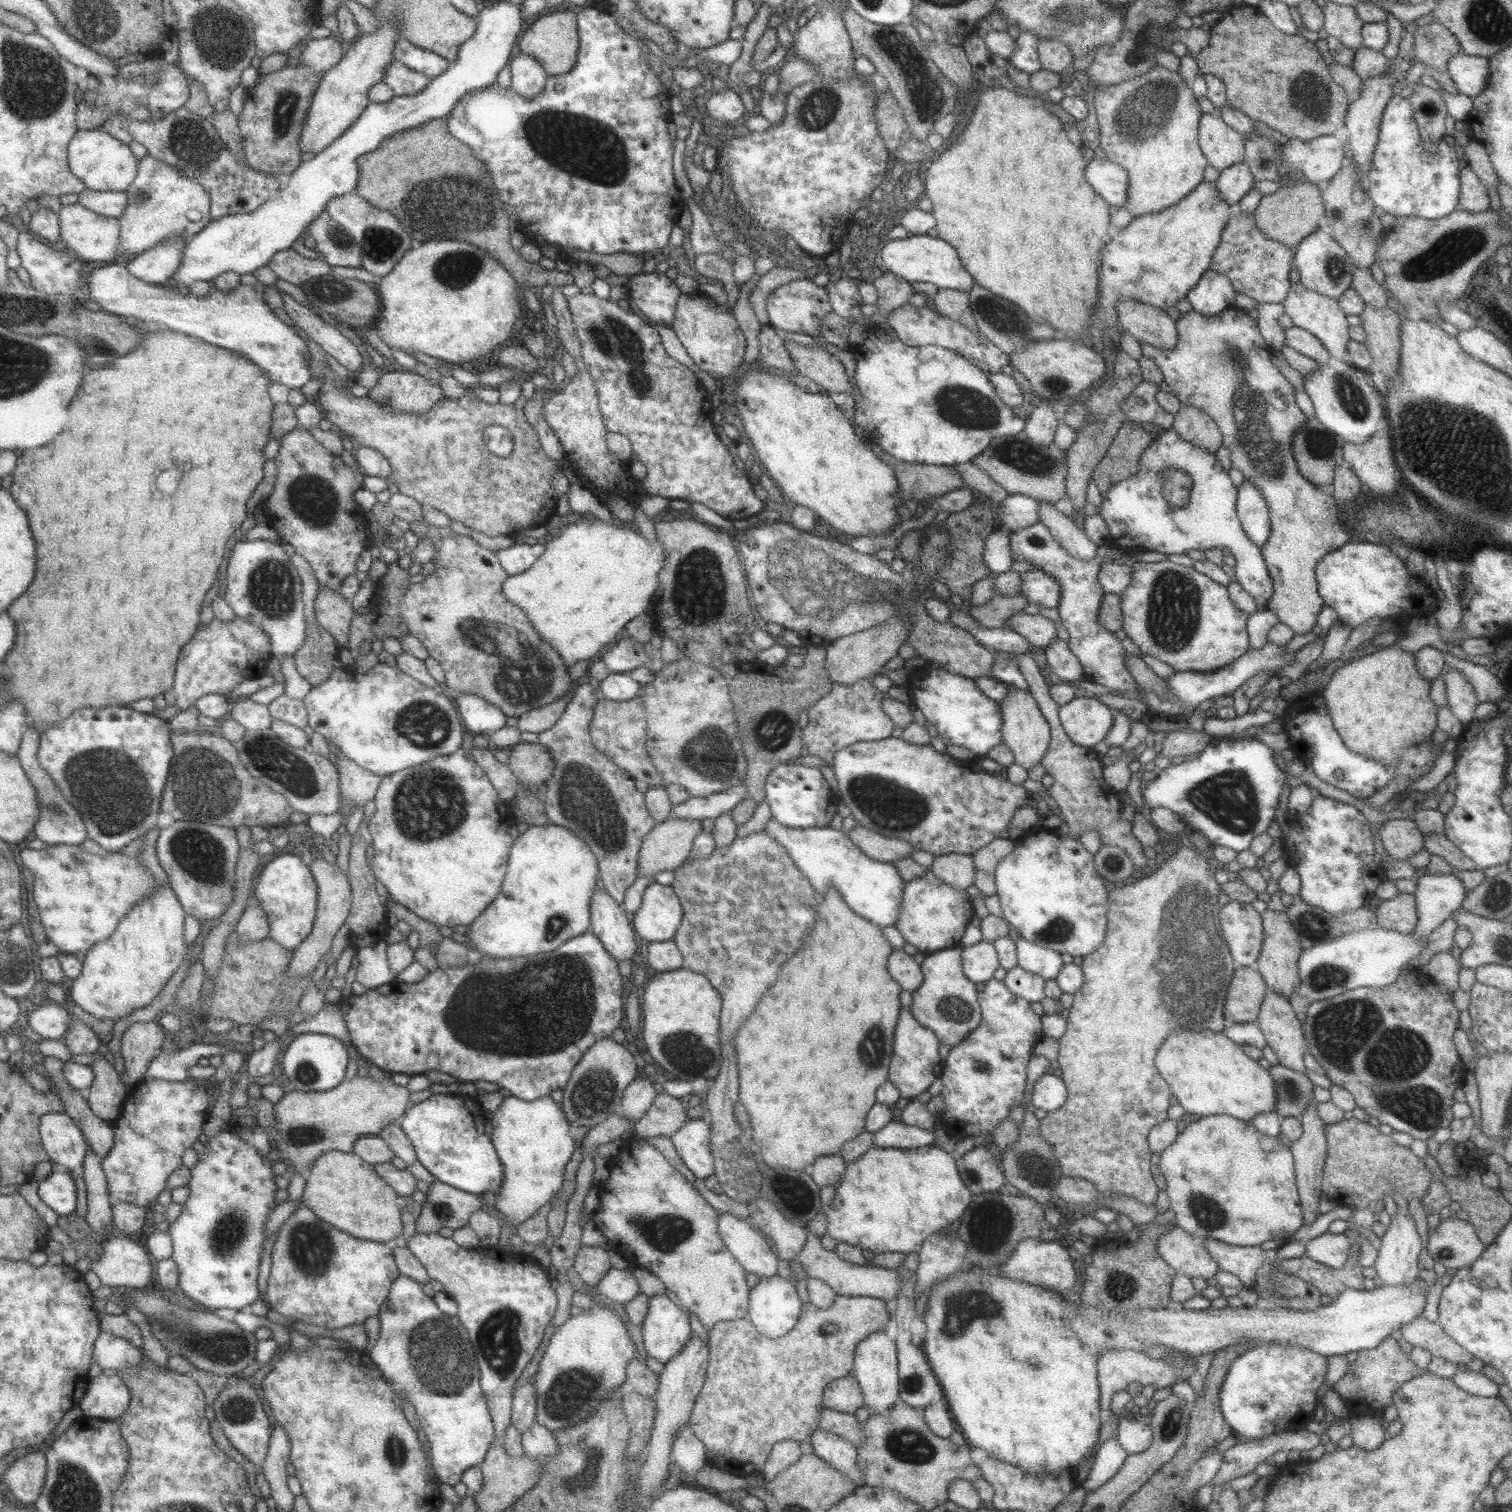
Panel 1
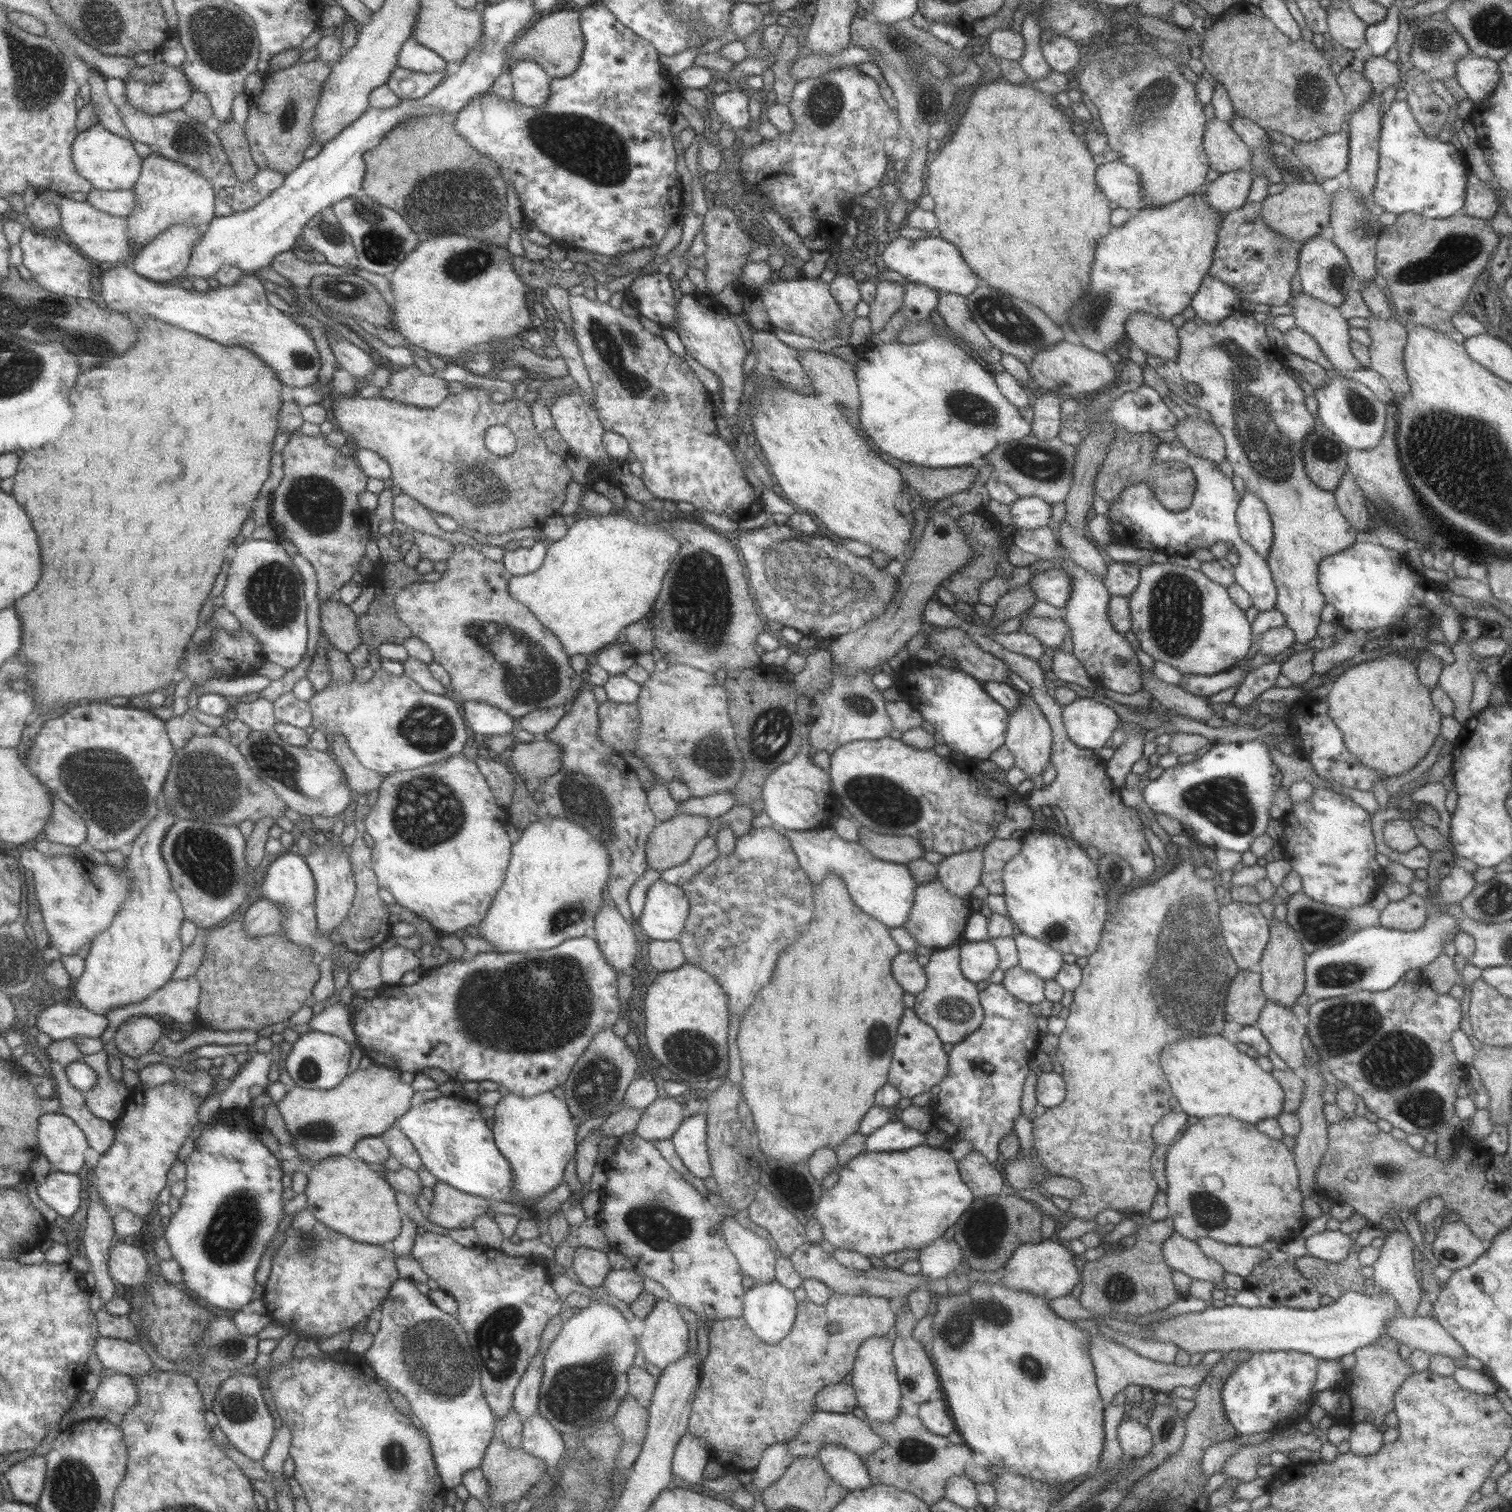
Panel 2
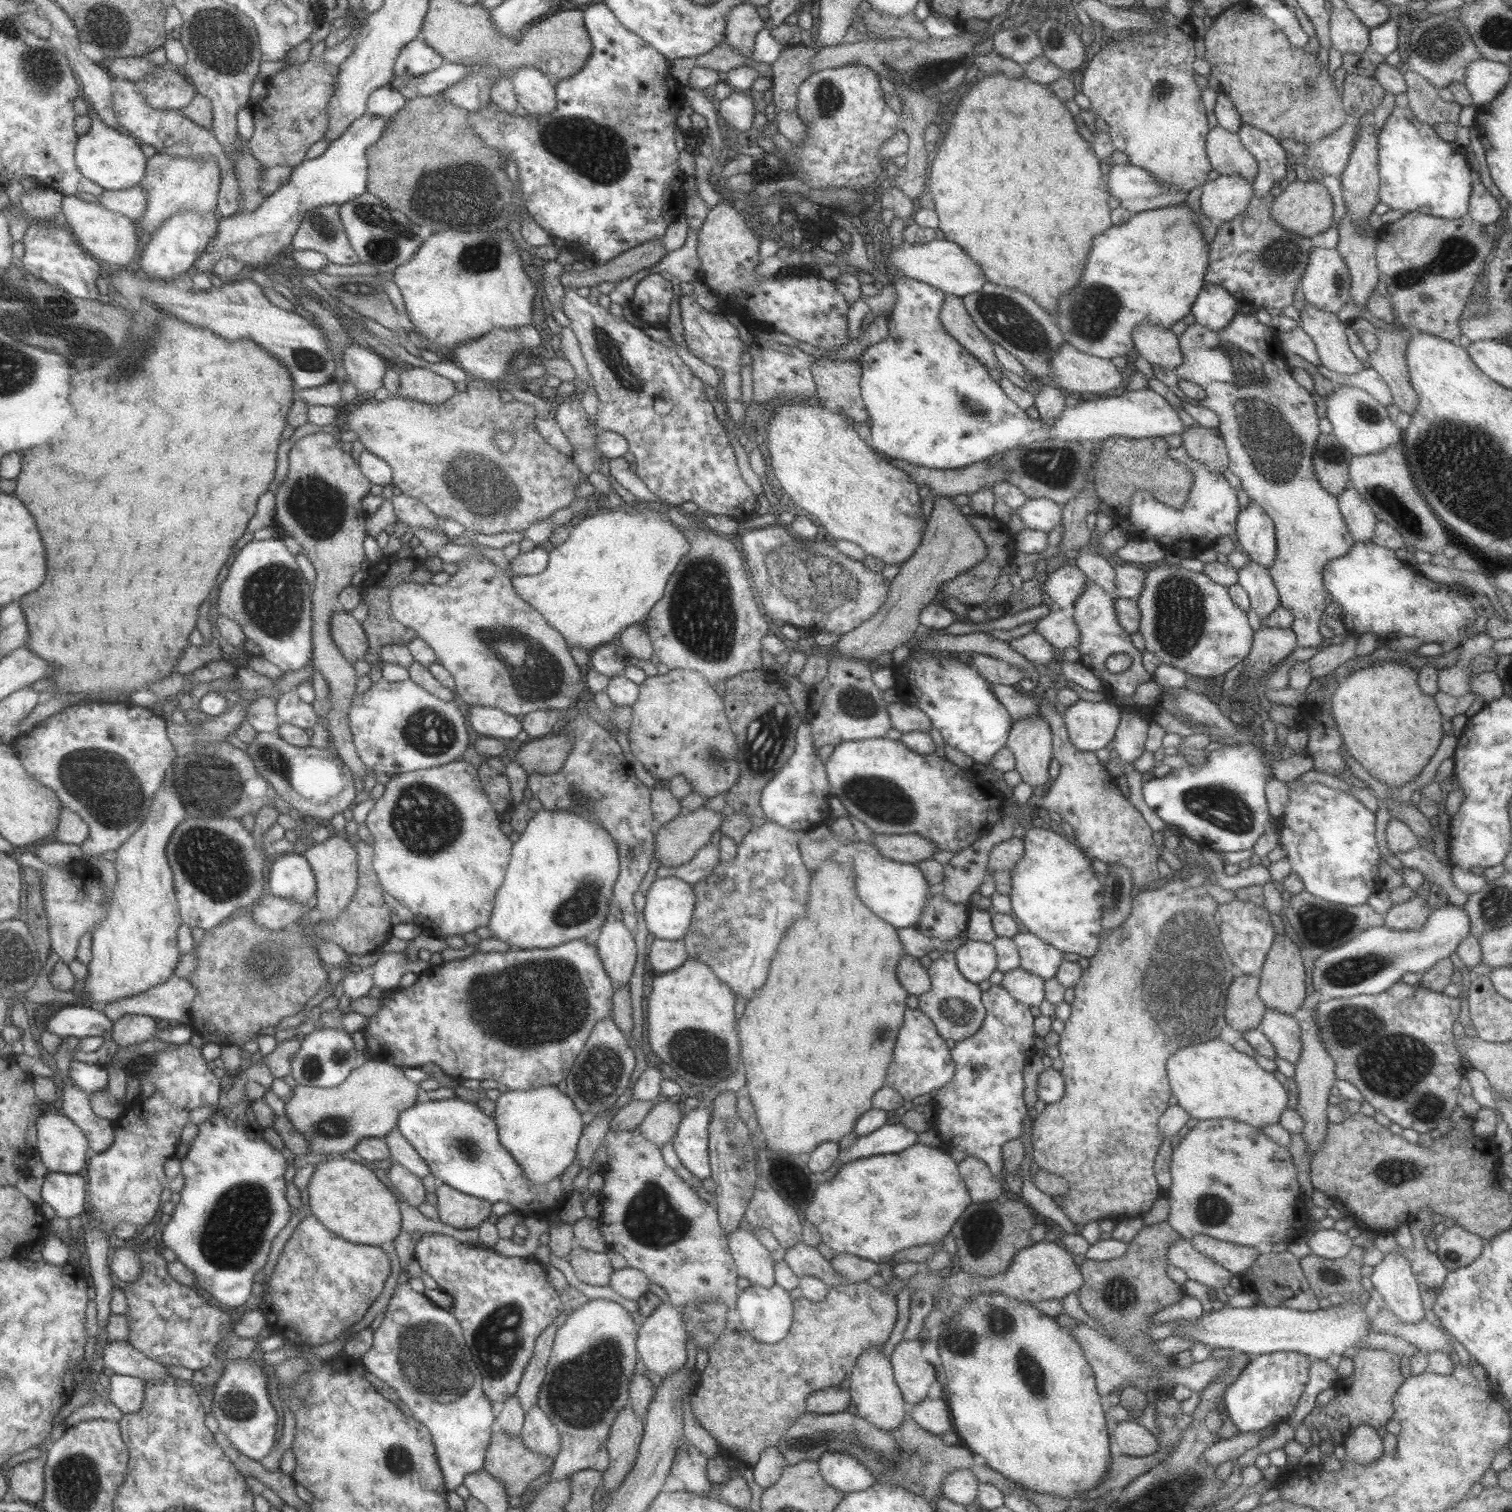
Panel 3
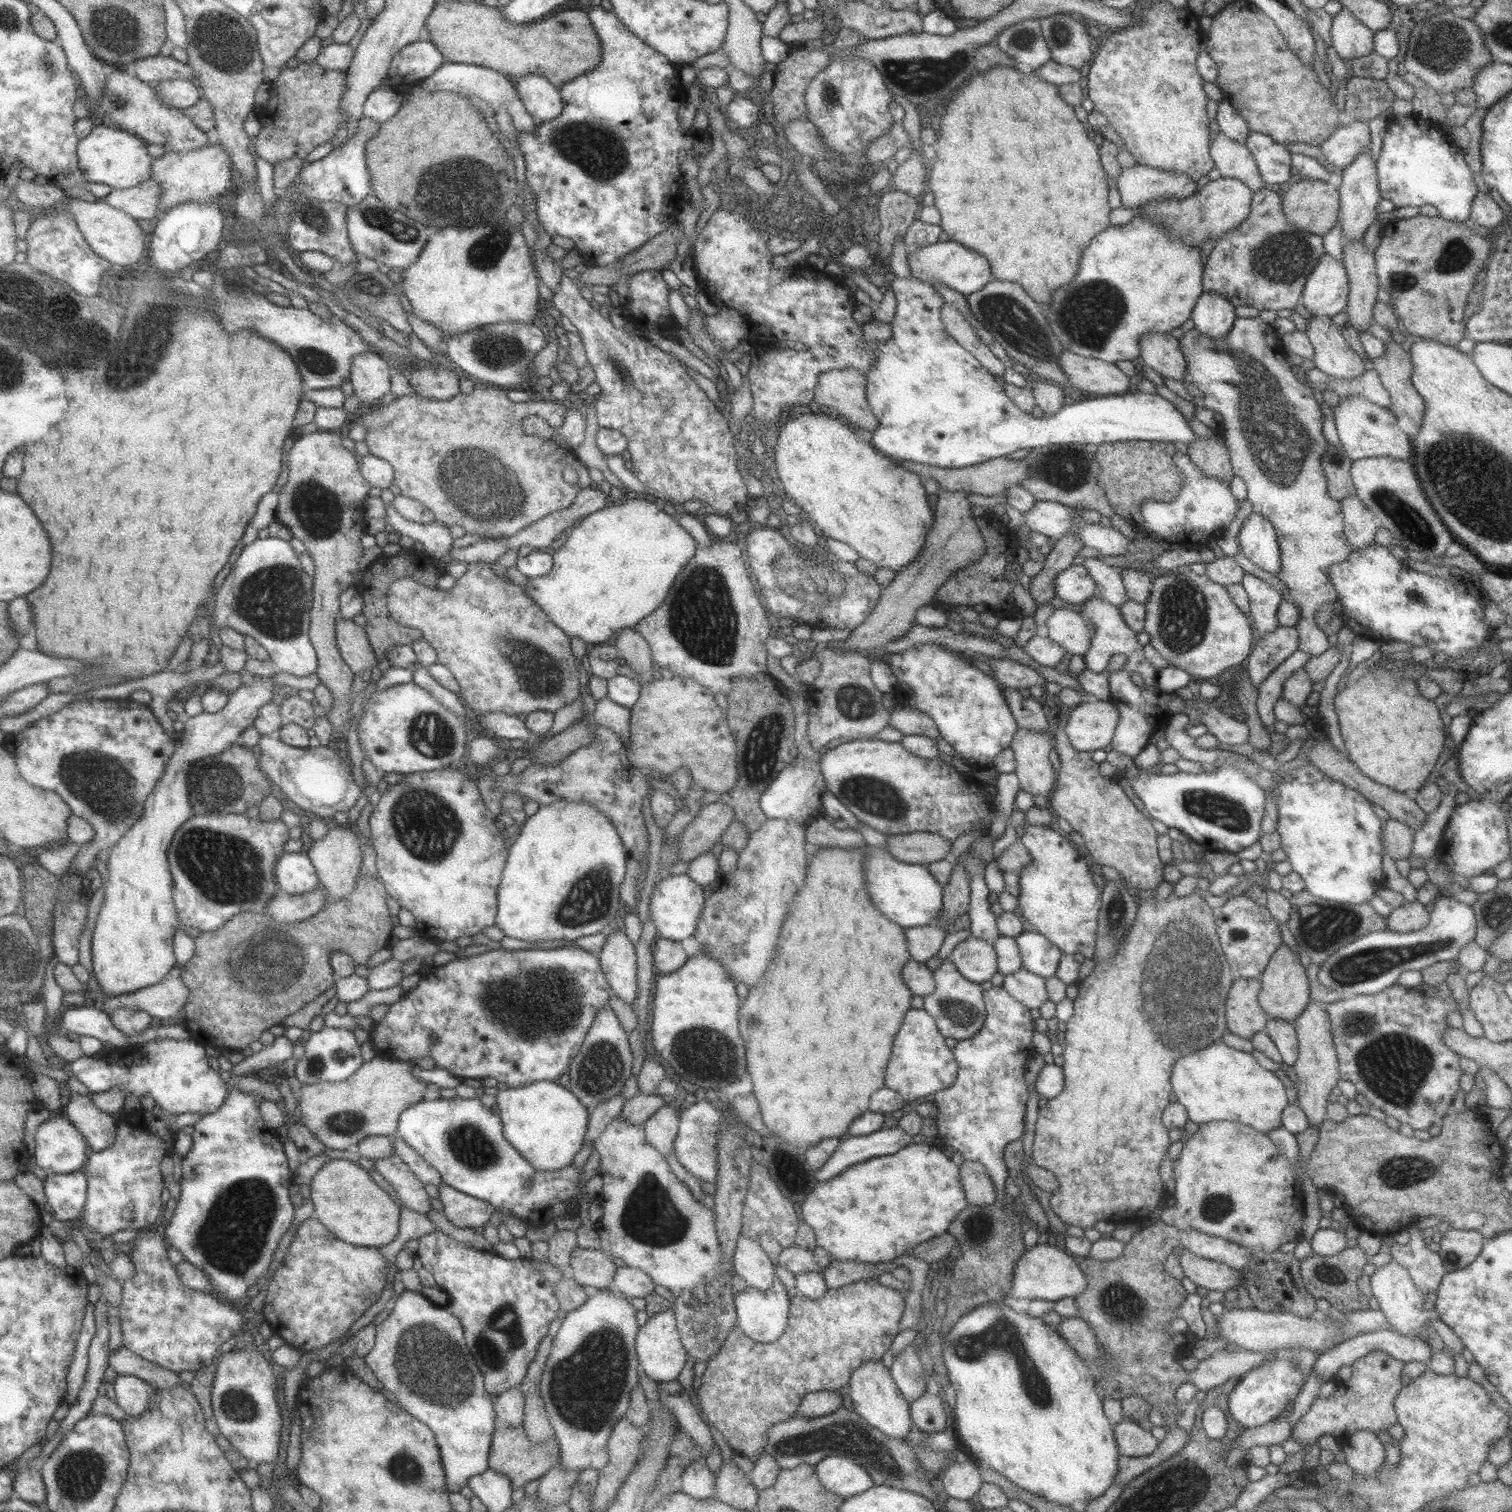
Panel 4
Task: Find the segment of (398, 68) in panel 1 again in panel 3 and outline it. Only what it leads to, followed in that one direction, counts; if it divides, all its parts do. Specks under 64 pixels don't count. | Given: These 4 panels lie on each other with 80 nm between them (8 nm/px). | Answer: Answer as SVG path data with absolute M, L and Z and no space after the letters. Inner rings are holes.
M444 62L437 68L420 76L402 74L392 78L391 87L398 90L407 100L416 97L438 96L442 90L458 84L472 72L471 66L456 64L455 62Z

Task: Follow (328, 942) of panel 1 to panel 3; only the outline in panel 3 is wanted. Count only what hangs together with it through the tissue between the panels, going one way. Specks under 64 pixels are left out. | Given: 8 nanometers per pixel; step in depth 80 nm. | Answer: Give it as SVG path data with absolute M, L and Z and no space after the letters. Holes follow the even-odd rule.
M338 833L326 843L315 843L303 855L309 860L317 873L318 892L315 906L321 920L334 922L337 916L348 906L358 888L358 855L353 847L353 839L344 833Z

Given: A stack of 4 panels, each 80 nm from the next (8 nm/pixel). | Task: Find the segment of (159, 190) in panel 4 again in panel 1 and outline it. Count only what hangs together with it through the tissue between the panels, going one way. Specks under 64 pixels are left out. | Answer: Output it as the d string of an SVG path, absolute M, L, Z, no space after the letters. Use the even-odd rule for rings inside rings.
M86 189L79 194L80 204L102 214L102 216L122 218L128 212L129 196L127 192L101 191Z

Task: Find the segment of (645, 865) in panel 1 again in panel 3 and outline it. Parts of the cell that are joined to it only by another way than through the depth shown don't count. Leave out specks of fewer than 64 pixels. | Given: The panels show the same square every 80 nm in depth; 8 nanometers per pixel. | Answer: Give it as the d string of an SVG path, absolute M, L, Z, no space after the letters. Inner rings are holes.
M699 808L692 811L687 816L678 815L674 820L655 828L656 843L653 856L657 858L659 864L667 867L677 867L686 864L694 858L697 850L706 844L710 844L713 832L720 828L722 819L729 810L714 812L709 808Z

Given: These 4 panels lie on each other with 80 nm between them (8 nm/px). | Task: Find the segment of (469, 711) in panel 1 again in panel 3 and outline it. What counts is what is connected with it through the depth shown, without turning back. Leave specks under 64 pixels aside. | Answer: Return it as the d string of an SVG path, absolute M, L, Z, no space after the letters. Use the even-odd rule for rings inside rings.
M471 706L469 711L470 724L480 736L514 738L523 730L521 717L512 716L498 708Z

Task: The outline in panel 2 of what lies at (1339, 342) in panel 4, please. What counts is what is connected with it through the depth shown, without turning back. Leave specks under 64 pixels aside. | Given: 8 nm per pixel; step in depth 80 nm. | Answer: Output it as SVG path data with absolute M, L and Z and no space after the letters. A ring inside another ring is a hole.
M1301 291L1296 297L1292 298L1289 304L1292 307L1291 315L1295 318L1296 327L1301 328L1316 339L1322 352L1330 360L1330 364L1334 366L1334 369L1340 367L1344 367L1345 370L1362 368L1352 354L1350 346L1352 337L1349 335L1350 325L1348 325L1348 319L1342 317L1339 307L1328 304L1323 300L1315 299L1314 296L1310 296L1304 291Z

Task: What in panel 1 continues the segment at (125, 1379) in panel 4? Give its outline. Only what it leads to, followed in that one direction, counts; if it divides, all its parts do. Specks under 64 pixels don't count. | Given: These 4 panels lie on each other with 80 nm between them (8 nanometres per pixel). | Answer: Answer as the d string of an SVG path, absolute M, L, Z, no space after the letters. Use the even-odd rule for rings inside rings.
M120 1373L92 1378L88 1394L80 1404L85 1417L116 1420L122 1418L133 1403L132 1388Z

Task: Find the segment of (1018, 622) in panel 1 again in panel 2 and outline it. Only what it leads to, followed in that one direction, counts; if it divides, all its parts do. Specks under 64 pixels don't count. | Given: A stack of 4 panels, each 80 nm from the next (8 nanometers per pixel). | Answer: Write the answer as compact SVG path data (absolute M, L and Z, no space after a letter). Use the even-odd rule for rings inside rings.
M1028 618L1028 620L1022 620L1020 625L1020 631L1036 637L1045 647L1059 647L1066 636L1072 636L1072 631L1066 625L1064 618Z

